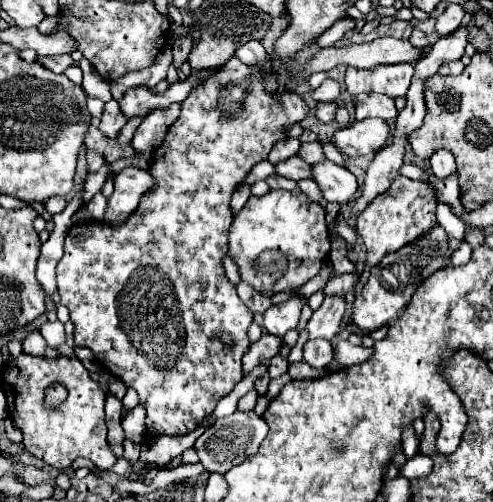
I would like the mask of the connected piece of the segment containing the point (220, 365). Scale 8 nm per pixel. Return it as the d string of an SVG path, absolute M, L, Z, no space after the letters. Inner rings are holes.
M238 57L230 59L230 63L222 65L220 69L214 71L216 75L212 75L210 79L202 81L200 85L196 85L190 95L182 101L182 113L180 117L174 121L174 125L168 129L168 135L164 139L164 143L154 151L154 159L150 165L150 175L154 177L154 187L148 191L148 195L144 195L140 199L140 205L136 207L136 211L130 215L130 219L124 225L111 227L104 222L76 223L70 227L66 241L64 241L64 257L60 259L58 267L56 267L56 283L58 283L58 293L60 293L60 301L62 305L66 305L70 309L70 319L74 323L74 343L76 347L88 347L94 351L94 357L100 365L104 365L110 373L114 373L116 377L120 377L124 381L126 387L132 387L138 391L140 395L140 403L146 407L146 429L148 429L148 439L160 437L160 435L176 435L176 433L190 433L196 429L196 425L208 417L216 403L228 395L236 383L242 381L242 355L248 351L250 341L246 337L246 329L252 323L252 313L248 311L248 307L242 302L236 287L226 279L224 275L224 265L222 259L228 253L228 231L234 219L232 207L230 207L230 199L244 181L244 177L250 173L250 169L268 157L270 149L280 141L286 139L286 131L308 117L310 107L304 101L302 95L296 95L292 91L284 91L280 97L276 93L268 93L264 87L264 77L266 71L256 67L256 65L244 65ZM228 333L232 335L232 345L224 345L220 341L220 335Z

